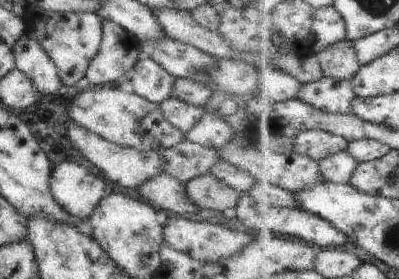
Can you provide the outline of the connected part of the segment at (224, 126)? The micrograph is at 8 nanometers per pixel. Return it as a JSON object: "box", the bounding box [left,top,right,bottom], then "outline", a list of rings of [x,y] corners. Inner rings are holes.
{"box":[186,112,234,149],"outline":[[[205,112],[193,129],[186,134],[186,140],[204,148],[222,149],[234,138],[234,129],[220,115]]]}

